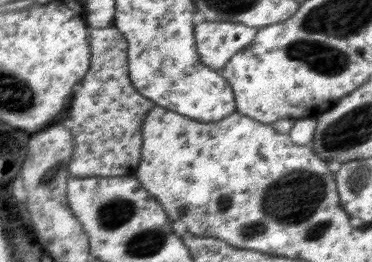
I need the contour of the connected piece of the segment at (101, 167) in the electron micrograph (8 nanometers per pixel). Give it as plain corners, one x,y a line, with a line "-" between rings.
113,25
108,28
87,26
91,42
91,67
72,100
72,108
62,121
76,141
70,175
78,177
134,176
143,159
142,127
155,101
144,97
131,81
127,38

